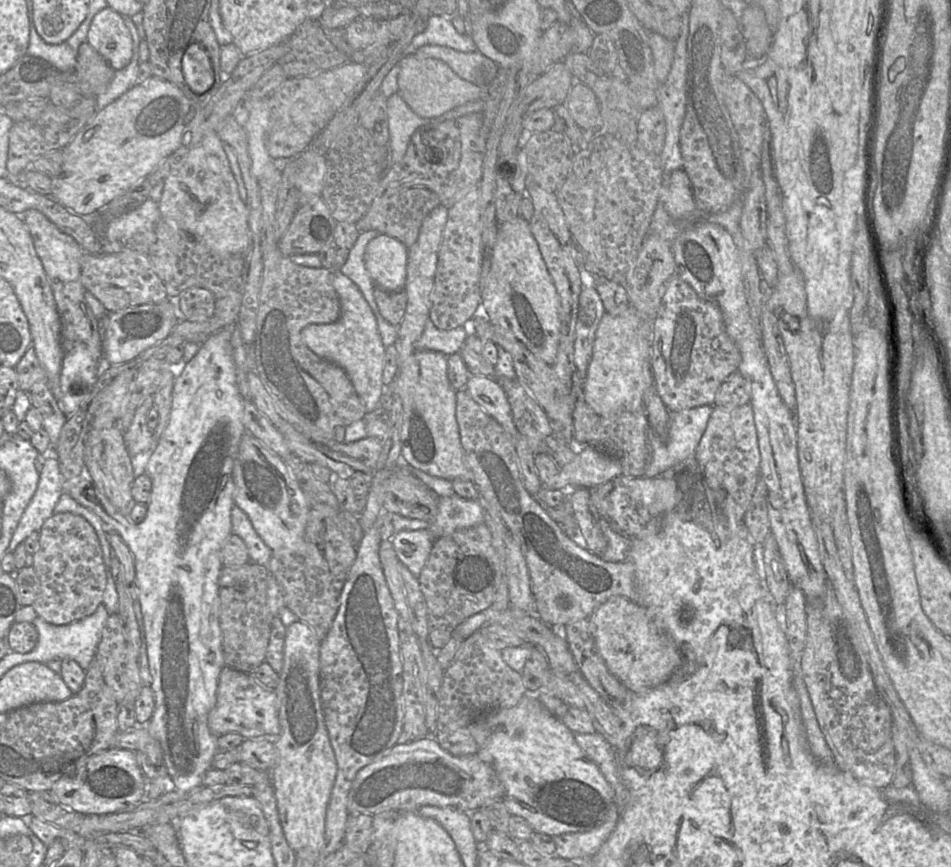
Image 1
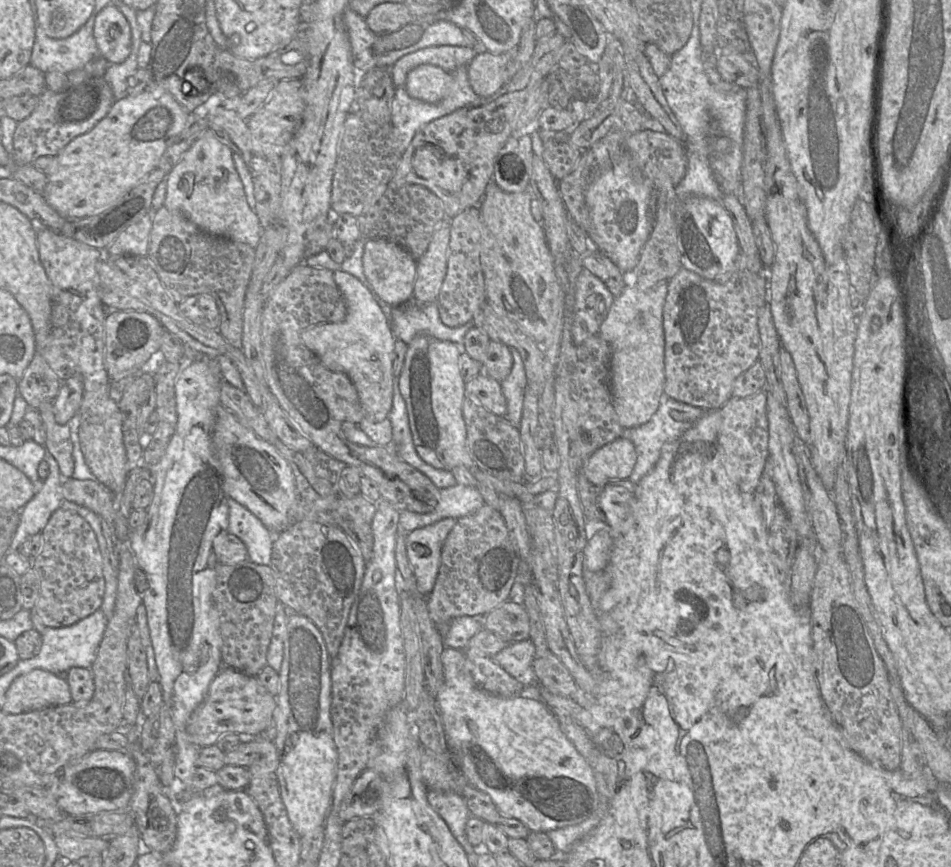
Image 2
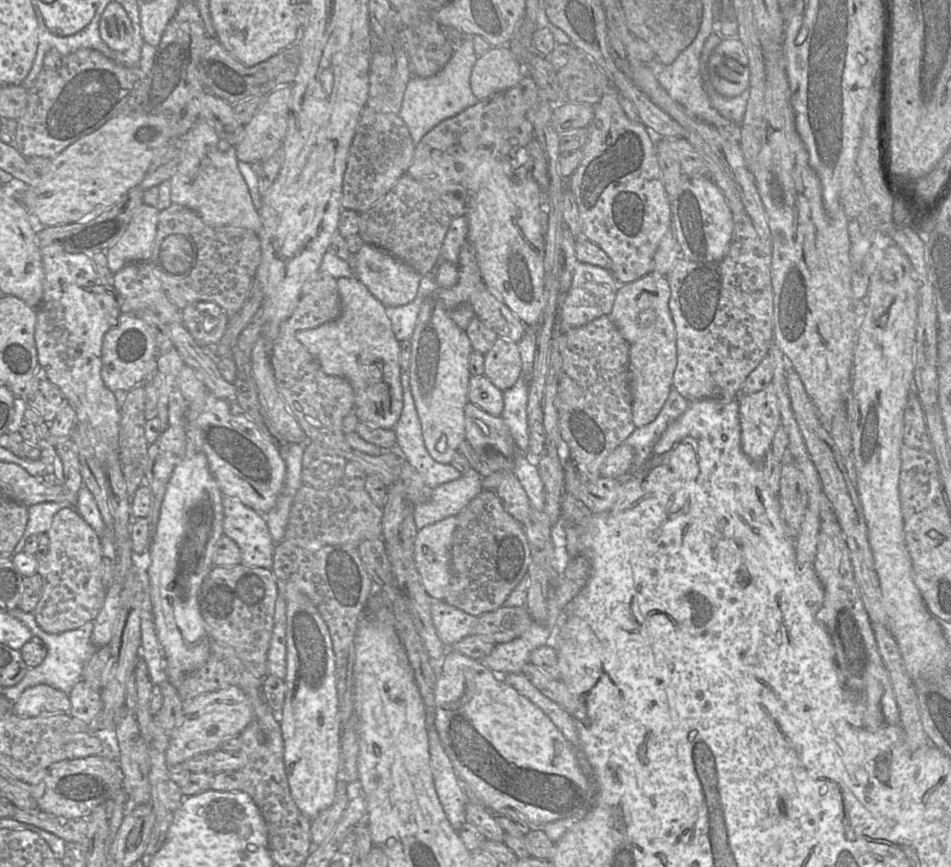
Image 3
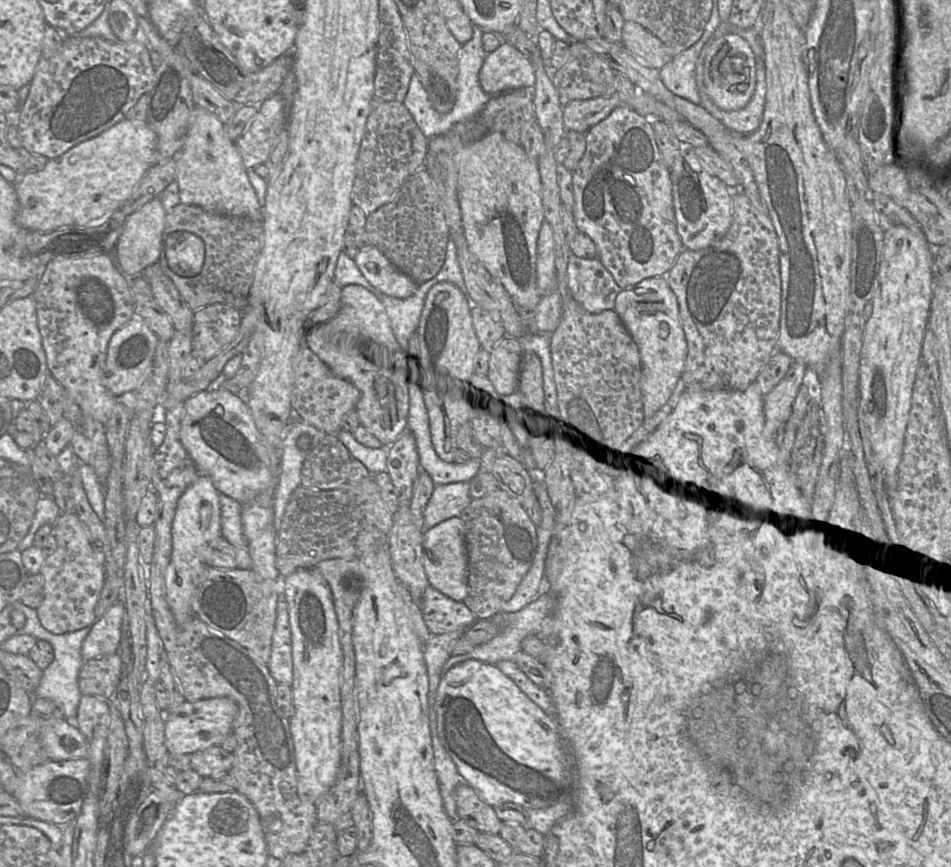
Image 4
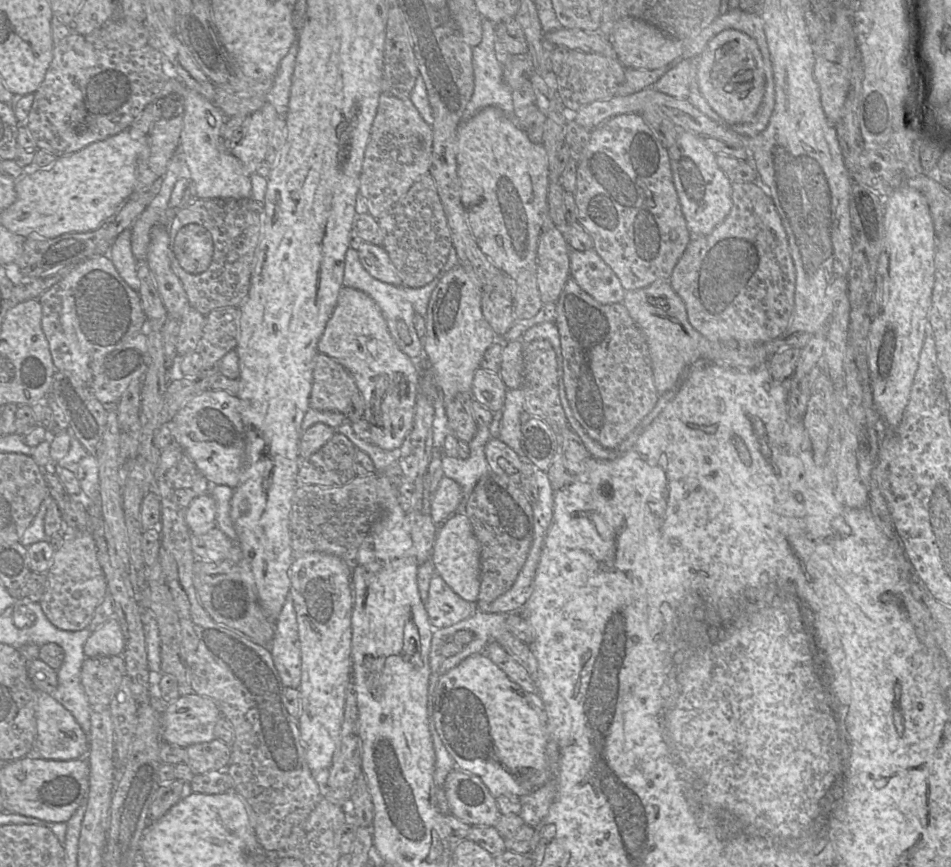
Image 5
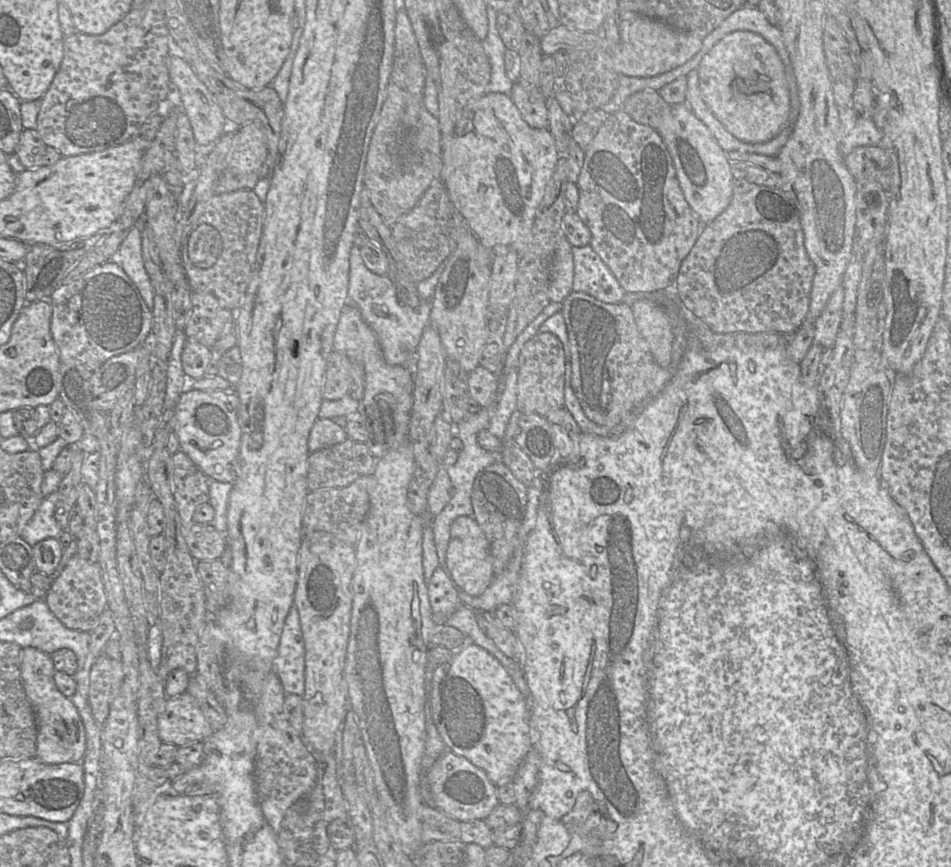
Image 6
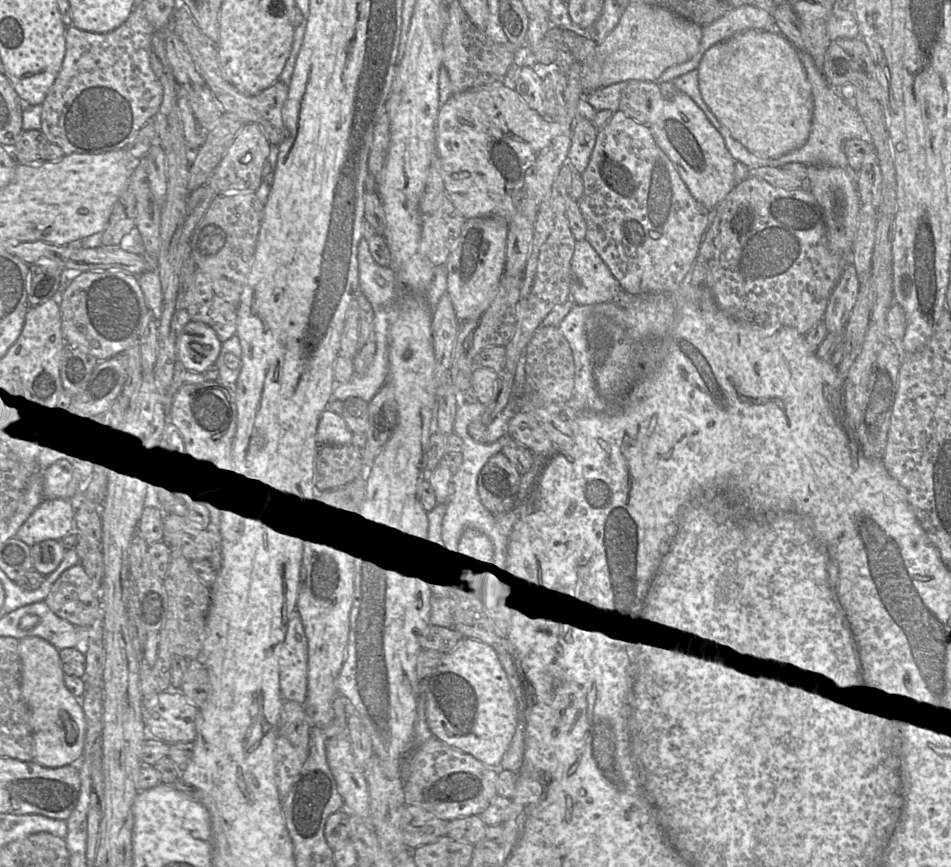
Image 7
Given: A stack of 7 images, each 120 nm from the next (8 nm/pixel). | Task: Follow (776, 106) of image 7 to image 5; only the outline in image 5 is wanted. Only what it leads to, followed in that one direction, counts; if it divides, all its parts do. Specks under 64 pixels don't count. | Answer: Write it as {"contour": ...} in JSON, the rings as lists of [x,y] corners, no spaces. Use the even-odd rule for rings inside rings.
{"contour":[[[724,30],[707,43],[697,63],[699,89],[711,108],[730,124],[750,122],[765,92],[763,58],[757,42],[741,31]]]}

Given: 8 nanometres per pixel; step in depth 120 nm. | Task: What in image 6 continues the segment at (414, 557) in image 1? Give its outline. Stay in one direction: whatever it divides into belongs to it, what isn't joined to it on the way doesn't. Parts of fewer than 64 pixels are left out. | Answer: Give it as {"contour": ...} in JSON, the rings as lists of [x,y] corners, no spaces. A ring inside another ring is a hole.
{"contour":[[[460,516],[453,521],[450,528],[445,569],[457,589],[470,596],[481,595],[493,580],[493,561],[490,546],[485,534],[473,517]]]}

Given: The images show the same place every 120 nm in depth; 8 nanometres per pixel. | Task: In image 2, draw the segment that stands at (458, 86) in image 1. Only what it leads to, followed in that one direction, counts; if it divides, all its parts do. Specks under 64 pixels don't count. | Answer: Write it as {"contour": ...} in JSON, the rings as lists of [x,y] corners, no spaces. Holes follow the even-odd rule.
{"contour":[[[421,64],[408,73],[404,87],[410,97],[436,104],[449,94],[452,83],[451,72],[432,64]]]}

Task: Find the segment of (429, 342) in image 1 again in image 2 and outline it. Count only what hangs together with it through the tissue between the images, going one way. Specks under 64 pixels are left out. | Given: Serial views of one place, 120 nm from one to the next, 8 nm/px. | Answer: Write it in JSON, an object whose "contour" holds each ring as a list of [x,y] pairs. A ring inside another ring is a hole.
{"contour":[[[414,299],[408,300],[399,306],[394,306],[391,310],[391,329],[396,339],[409,345],[418,335],[427,335],[441,341],[449,341],[462,347],[466,333],[474,326],[473,322],[468,322],[463,326],[450,328],[444,325],[439,317],[439,311],[436,302],[427,304],[417,304]]]}

